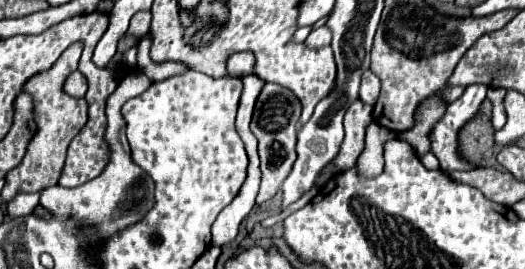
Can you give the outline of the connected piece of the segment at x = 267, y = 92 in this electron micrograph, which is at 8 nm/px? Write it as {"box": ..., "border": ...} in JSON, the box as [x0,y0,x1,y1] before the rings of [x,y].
{"box":[250,83,300,204],"border":[[[266,83],[262,87],[262,93],[256,99],[256,107],[254,107],[254,115],[252,115],[252,123],[250,129],[258,139],[258,155],[260,155],[260,171],[262,171],[262,183],[260,183],[260,193],[256,197],[256,204],[272,199],[280,185],[284,183],[284,179],[288,177],[294,161],[296,161],[296,127],[298,127],[298,119],[300,119],[300,101],[298,97],[276,83]]]}

